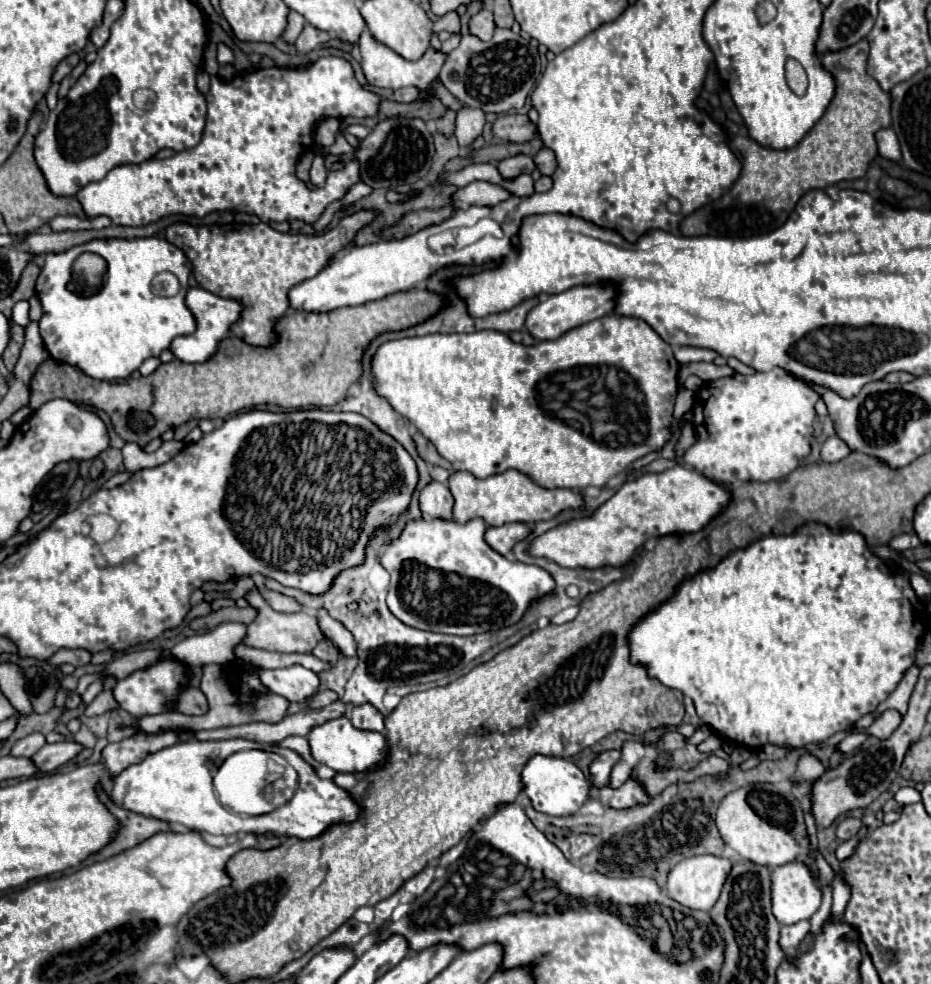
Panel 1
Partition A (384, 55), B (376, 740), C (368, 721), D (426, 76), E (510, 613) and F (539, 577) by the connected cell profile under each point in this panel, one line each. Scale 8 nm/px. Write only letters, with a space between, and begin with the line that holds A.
A D
B
C
E F

